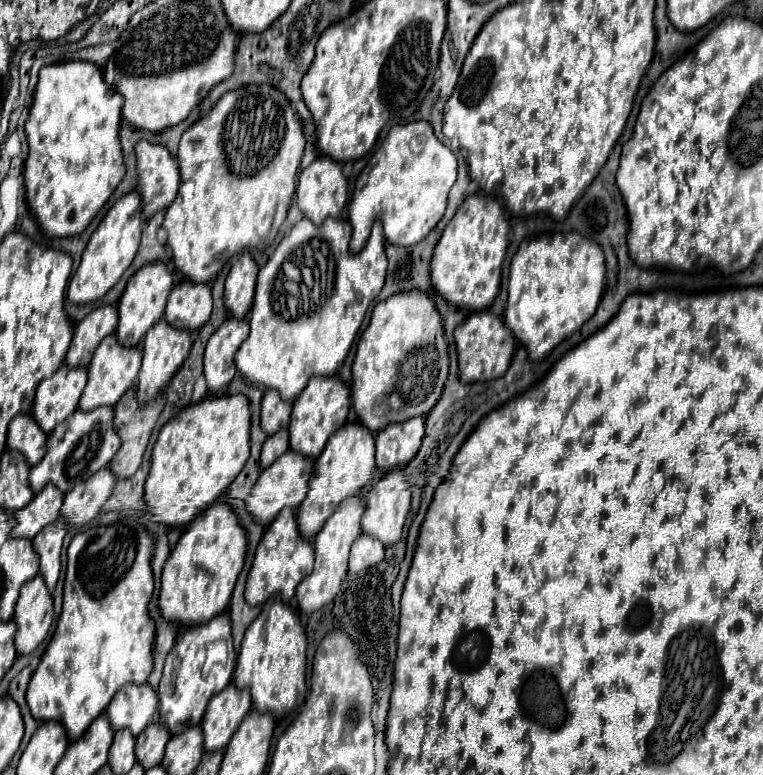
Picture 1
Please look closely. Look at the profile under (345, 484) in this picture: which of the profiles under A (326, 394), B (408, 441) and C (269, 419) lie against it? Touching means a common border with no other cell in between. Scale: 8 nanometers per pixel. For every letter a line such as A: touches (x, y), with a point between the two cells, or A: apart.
A: touches (329, 440)
B: touches (375, 451)
C: apart

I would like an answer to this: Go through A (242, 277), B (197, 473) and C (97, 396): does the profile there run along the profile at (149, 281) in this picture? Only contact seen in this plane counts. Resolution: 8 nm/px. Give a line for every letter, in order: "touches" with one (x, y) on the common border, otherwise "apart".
A: apart
B: apart
C: touches (123, 344)

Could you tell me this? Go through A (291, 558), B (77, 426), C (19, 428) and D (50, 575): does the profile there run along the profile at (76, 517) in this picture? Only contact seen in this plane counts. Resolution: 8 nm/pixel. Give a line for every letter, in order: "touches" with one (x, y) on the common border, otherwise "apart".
A: apart
B: touches (85, 480)
C: apart
D: touches (65, 519)

